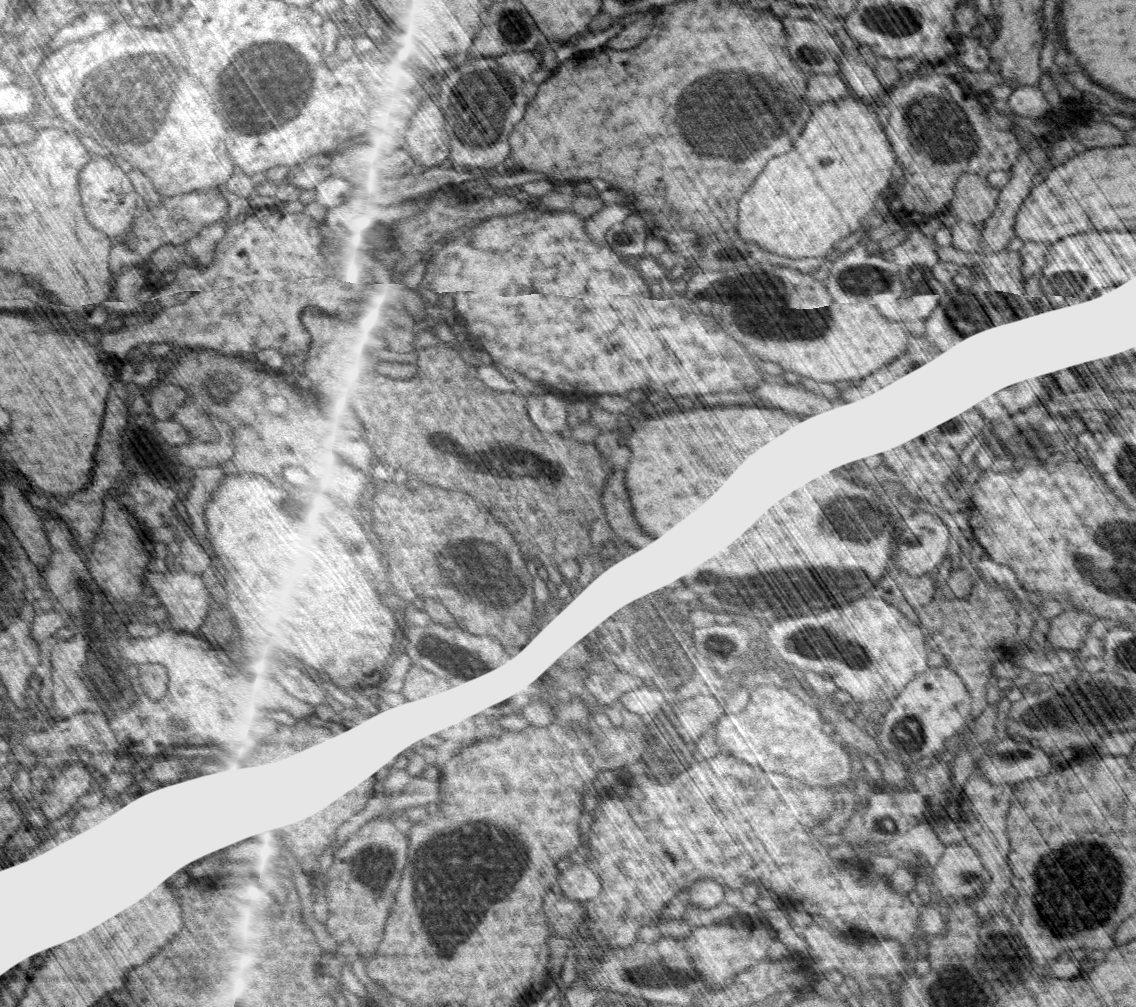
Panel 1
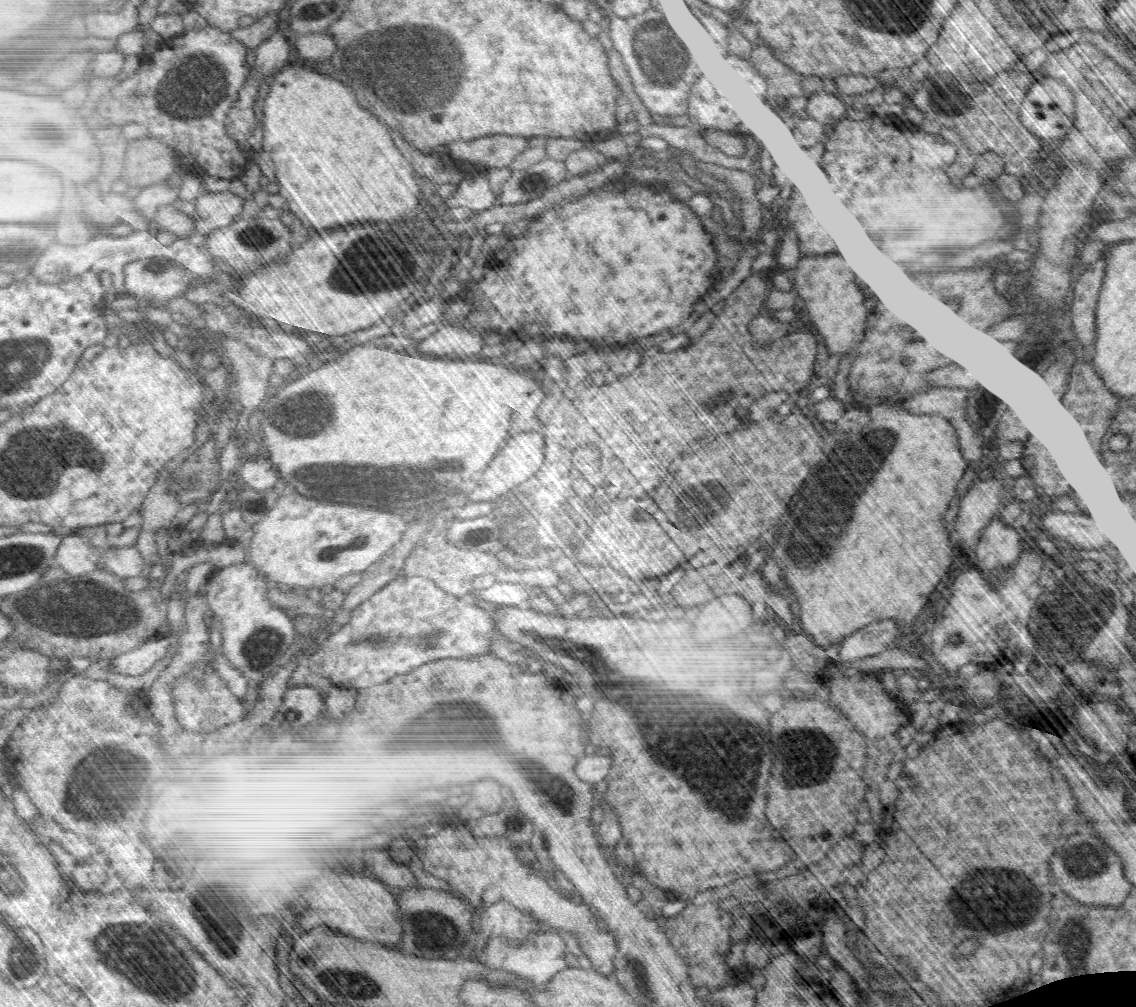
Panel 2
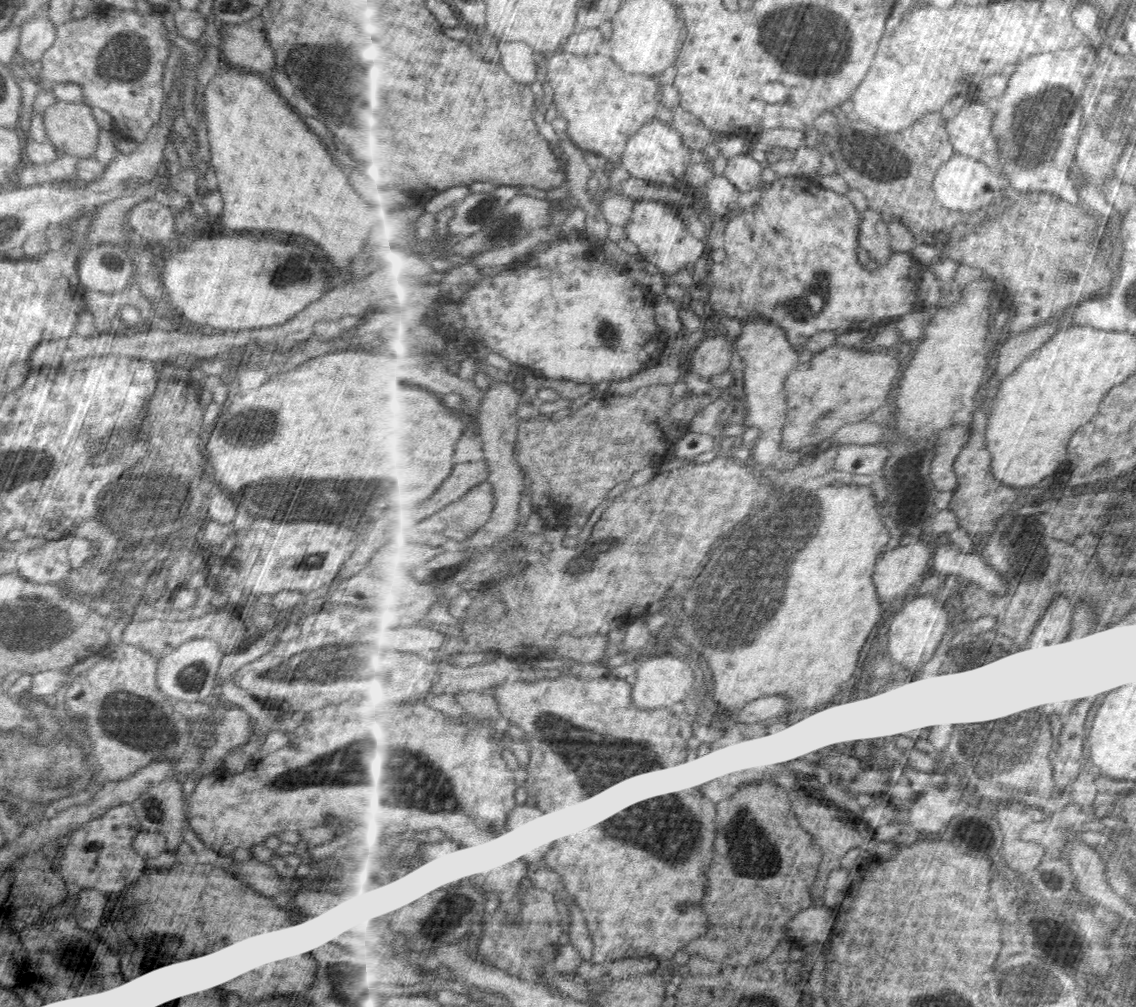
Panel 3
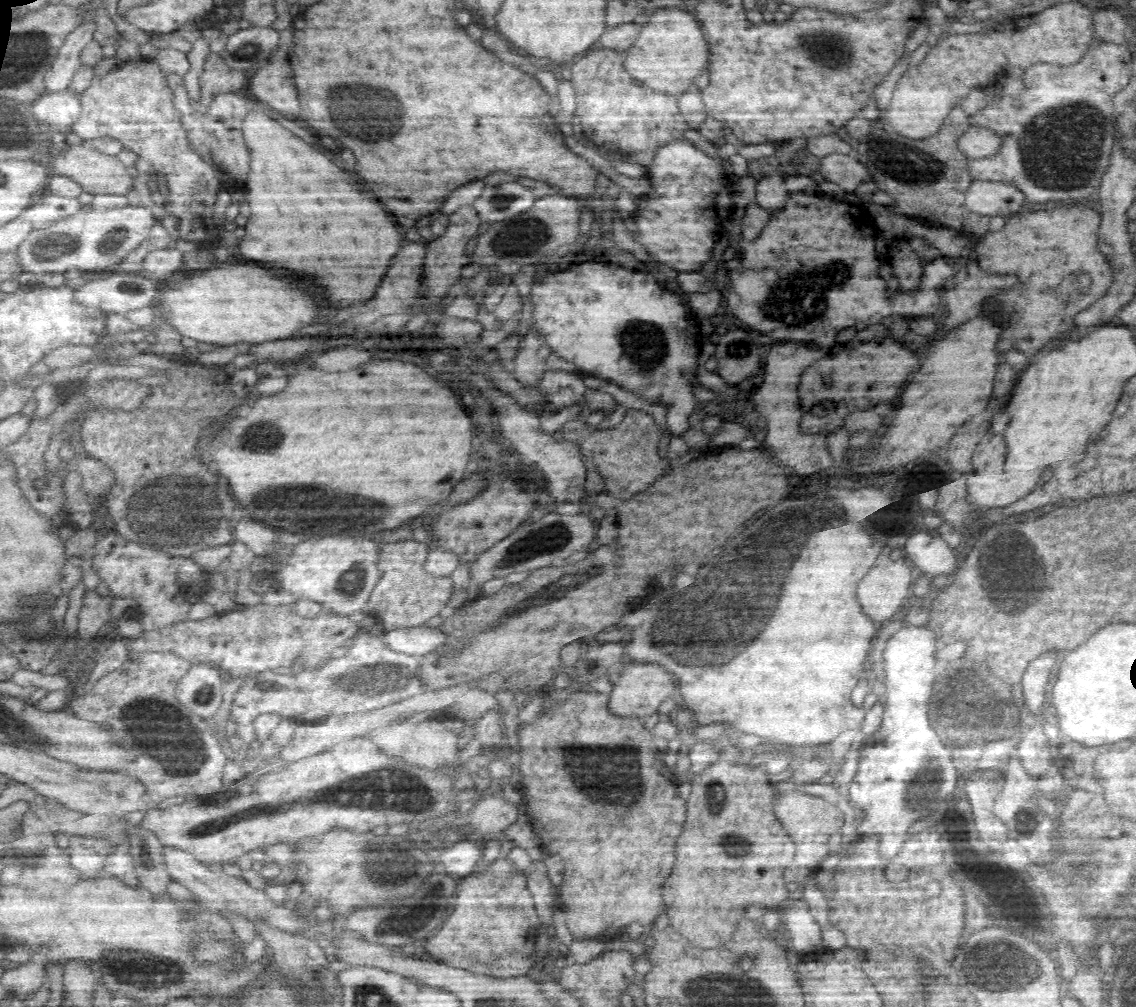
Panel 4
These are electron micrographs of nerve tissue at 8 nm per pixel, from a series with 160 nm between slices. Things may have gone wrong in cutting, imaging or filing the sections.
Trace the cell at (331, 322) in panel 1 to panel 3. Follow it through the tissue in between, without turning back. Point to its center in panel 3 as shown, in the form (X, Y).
(767, 357)

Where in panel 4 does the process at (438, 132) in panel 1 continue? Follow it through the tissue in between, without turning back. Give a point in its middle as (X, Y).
(683, 214)

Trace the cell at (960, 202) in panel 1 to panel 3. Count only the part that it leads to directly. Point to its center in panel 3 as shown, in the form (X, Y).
(71, 128)

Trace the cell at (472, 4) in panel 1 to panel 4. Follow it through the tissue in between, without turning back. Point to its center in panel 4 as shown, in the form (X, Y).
(670, 51)

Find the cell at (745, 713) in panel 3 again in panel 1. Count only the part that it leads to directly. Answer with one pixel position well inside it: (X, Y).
(295, 680)

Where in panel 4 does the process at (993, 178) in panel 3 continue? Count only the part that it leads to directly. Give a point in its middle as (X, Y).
(989, 199)

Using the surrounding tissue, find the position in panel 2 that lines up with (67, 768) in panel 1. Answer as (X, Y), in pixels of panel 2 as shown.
(1109, 701)

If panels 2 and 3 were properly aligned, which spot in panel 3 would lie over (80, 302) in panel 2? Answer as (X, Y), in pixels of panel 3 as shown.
(47, 303)

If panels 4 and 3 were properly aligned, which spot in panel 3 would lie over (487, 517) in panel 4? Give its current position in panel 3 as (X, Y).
(461, 512)

